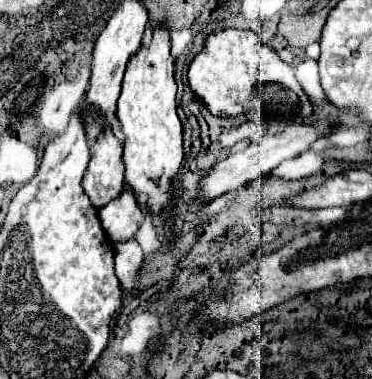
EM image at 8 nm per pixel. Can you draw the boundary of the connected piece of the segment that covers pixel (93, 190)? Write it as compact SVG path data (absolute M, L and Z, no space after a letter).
M106 130L92 146L90 146L90 164L88 164L88 174L82 180L82 186L86 190L86 194L90 196L94 208L102 208L106 206L106 202L112 202L114 198L118 198L118 194L122 194L124 190L124 166L122 166L122 144L118 142L118 138L114 138L112 130Z

